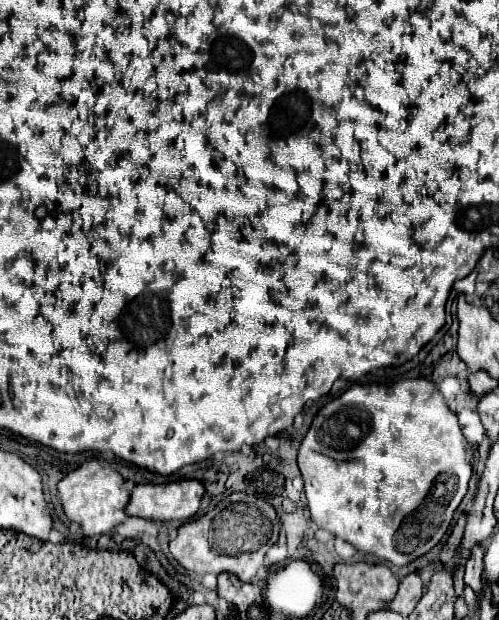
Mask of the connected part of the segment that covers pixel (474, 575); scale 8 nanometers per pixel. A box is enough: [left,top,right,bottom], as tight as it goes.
[465,545,483,593]

